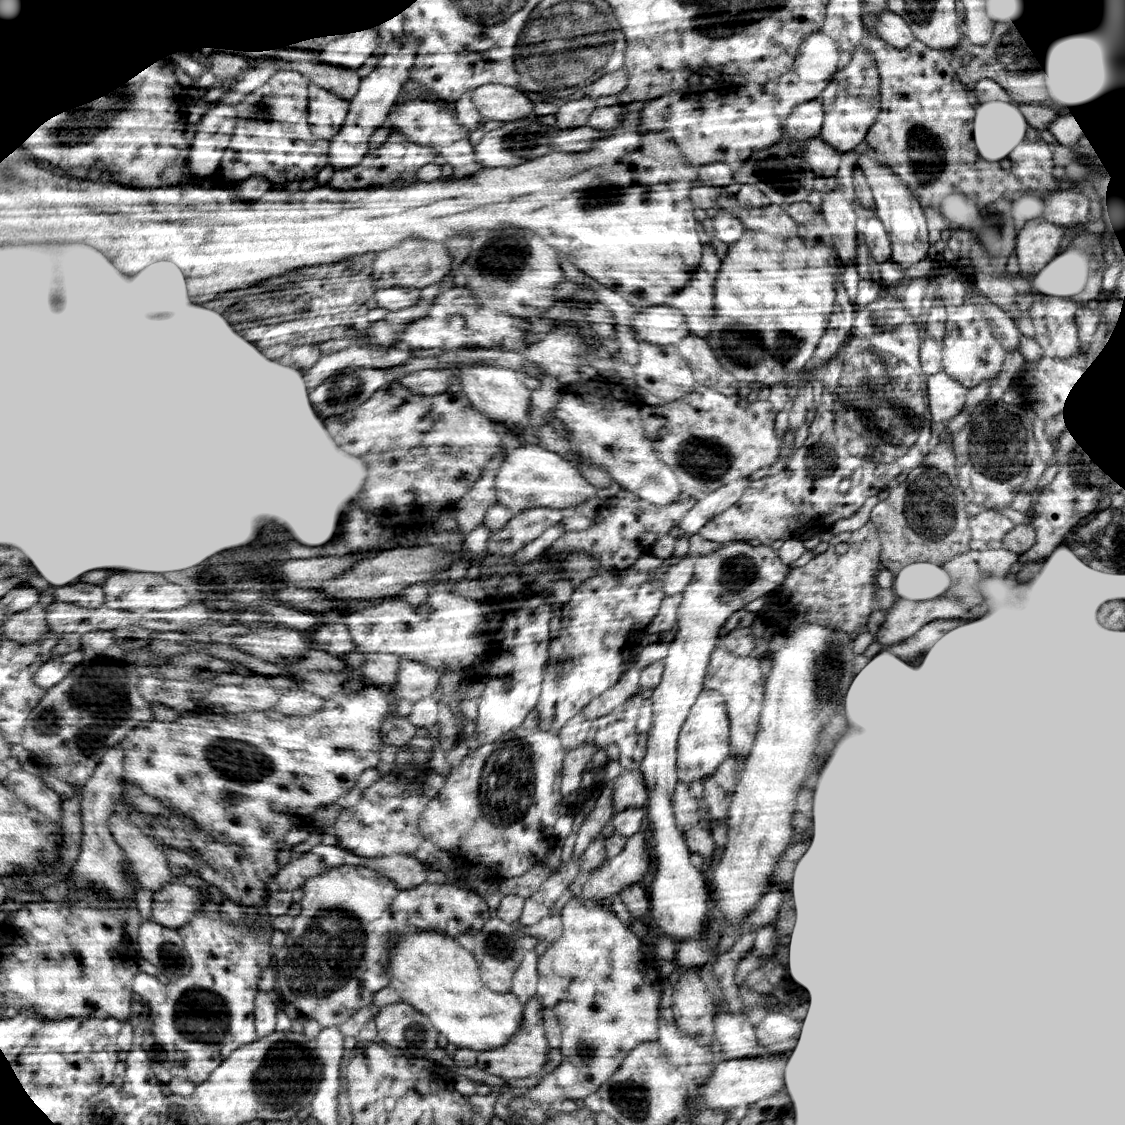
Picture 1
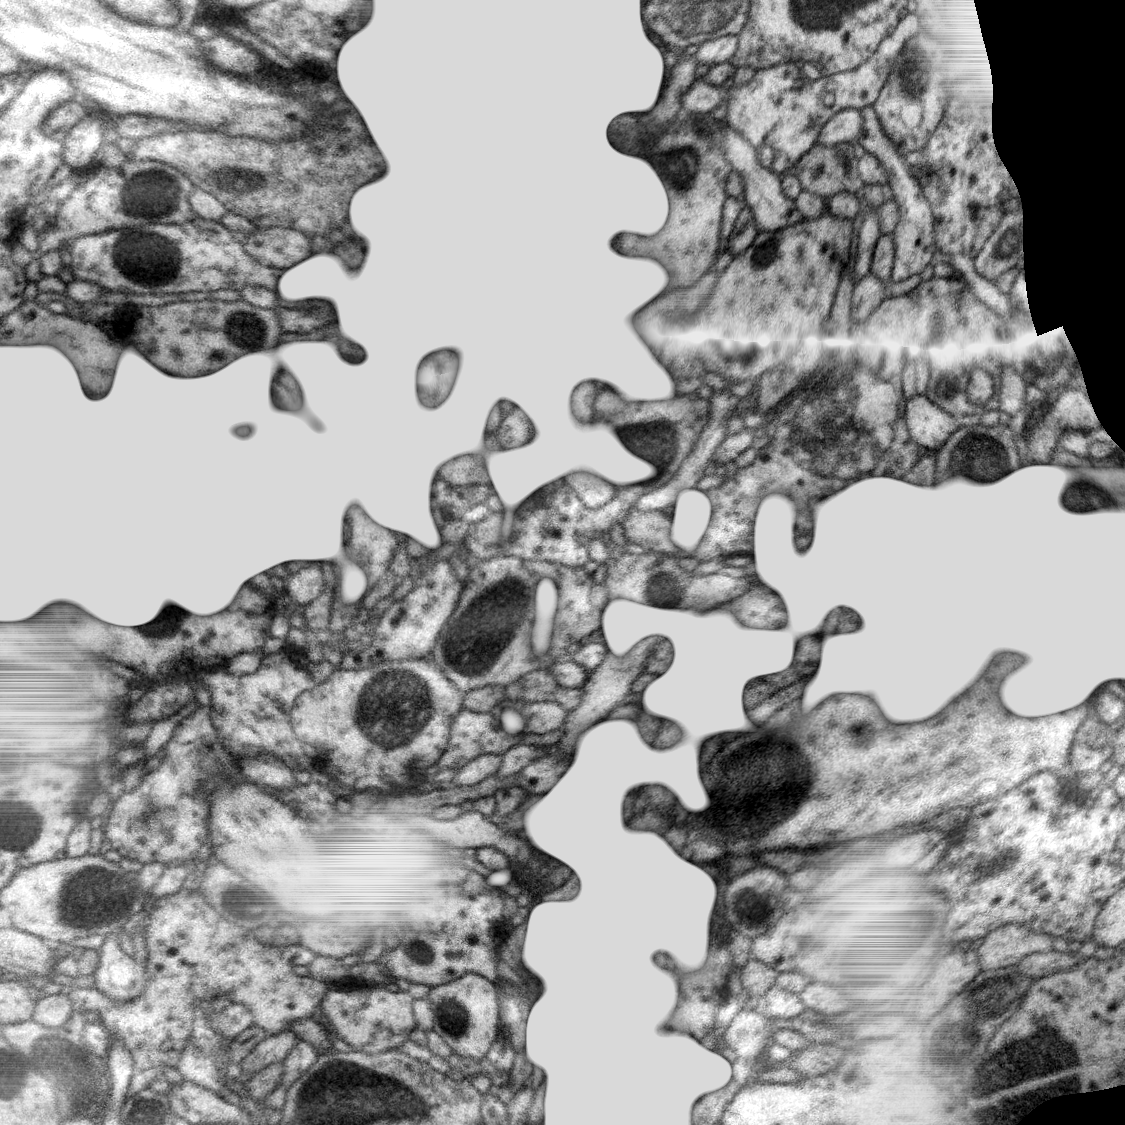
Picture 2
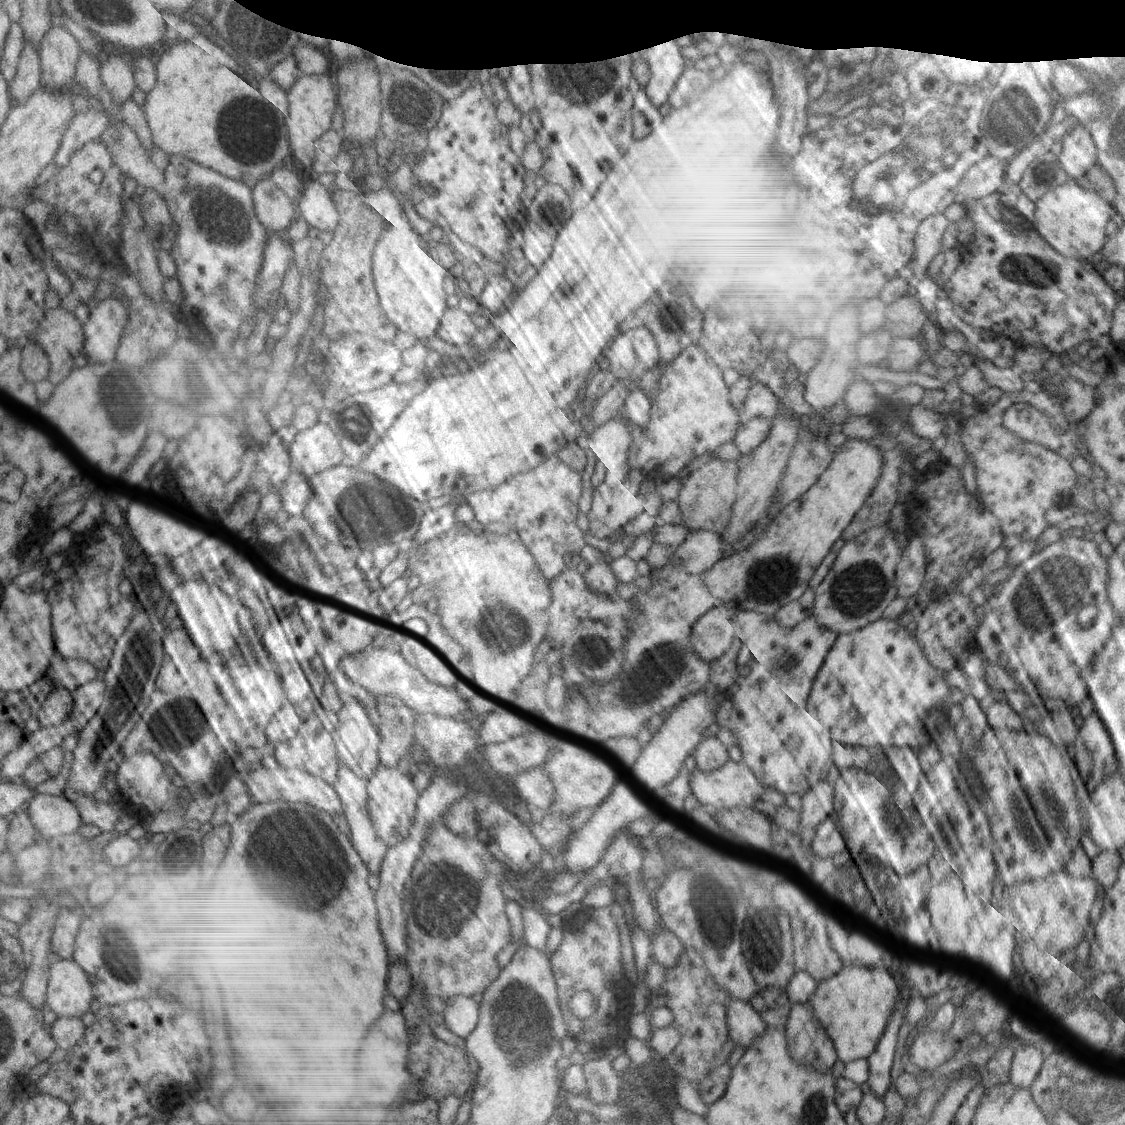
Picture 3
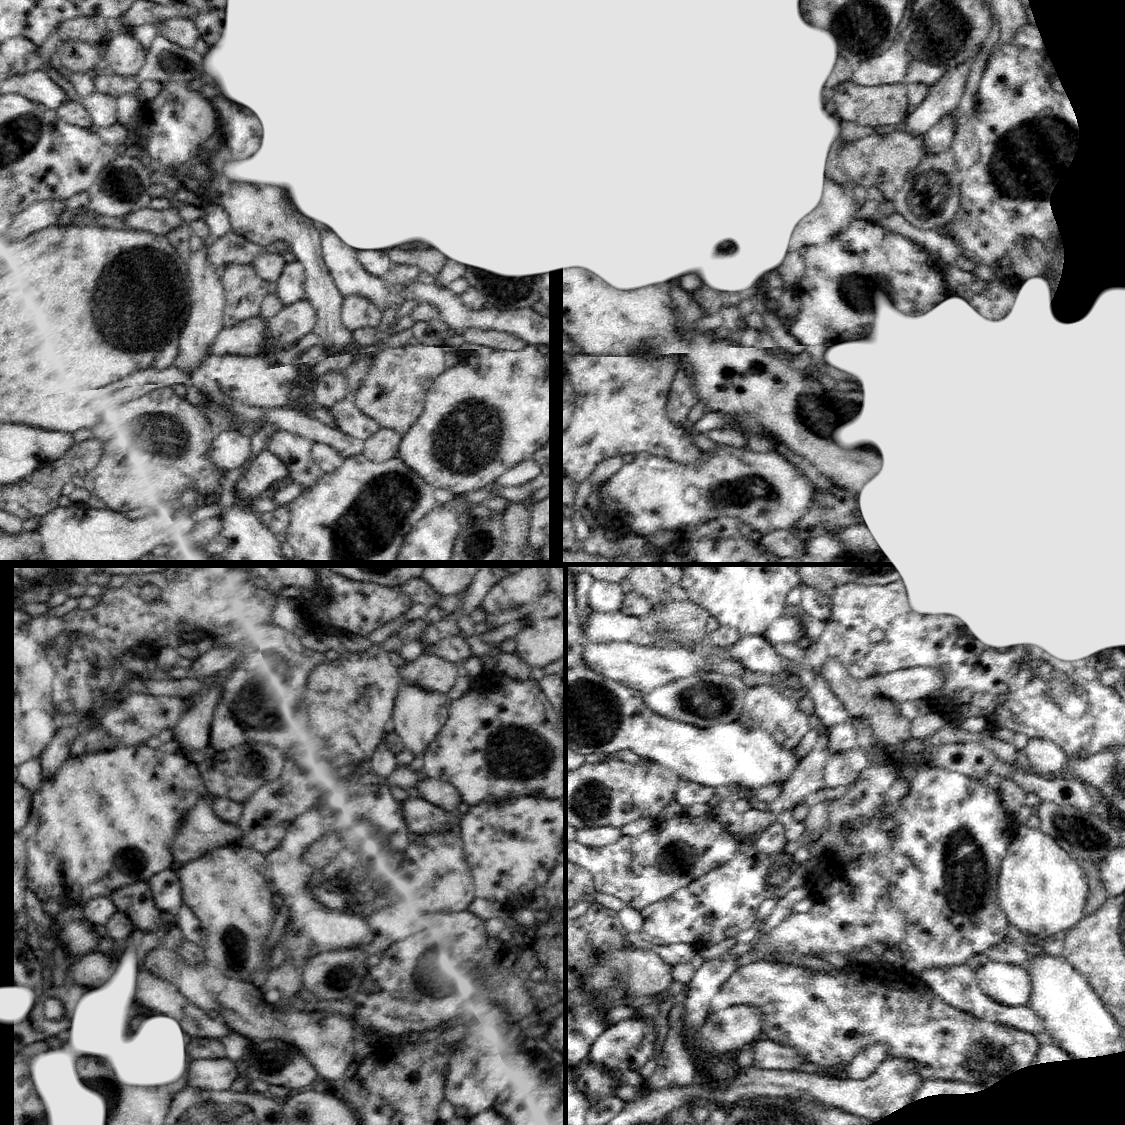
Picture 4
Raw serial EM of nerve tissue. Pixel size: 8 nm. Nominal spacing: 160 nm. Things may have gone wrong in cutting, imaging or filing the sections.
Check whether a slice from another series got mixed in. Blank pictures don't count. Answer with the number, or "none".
none

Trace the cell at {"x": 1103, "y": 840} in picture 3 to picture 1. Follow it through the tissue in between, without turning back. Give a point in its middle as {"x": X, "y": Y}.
{"x": 326, "y": 111}

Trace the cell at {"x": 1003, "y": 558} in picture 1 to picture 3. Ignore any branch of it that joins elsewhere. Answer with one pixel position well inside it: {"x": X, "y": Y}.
{"x": 384, "y": 1069}

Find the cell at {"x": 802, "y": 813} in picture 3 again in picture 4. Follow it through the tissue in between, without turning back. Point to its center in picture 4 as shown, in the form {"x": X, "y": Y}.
{"x": 442, "y": 794}

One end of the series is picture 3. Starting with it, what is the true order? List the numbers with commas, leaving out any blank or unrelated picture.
3, 4, 2, 1

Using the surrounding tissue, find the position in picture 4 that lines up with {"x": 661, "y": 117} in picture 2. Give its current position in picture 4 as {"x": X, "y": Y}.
{"x": 275, "y": 1023}

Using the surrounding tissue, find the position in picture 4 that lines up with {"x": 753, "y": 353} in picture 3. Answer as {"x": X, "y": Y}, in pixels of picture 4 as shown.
{"x": 821, "y": 614}

